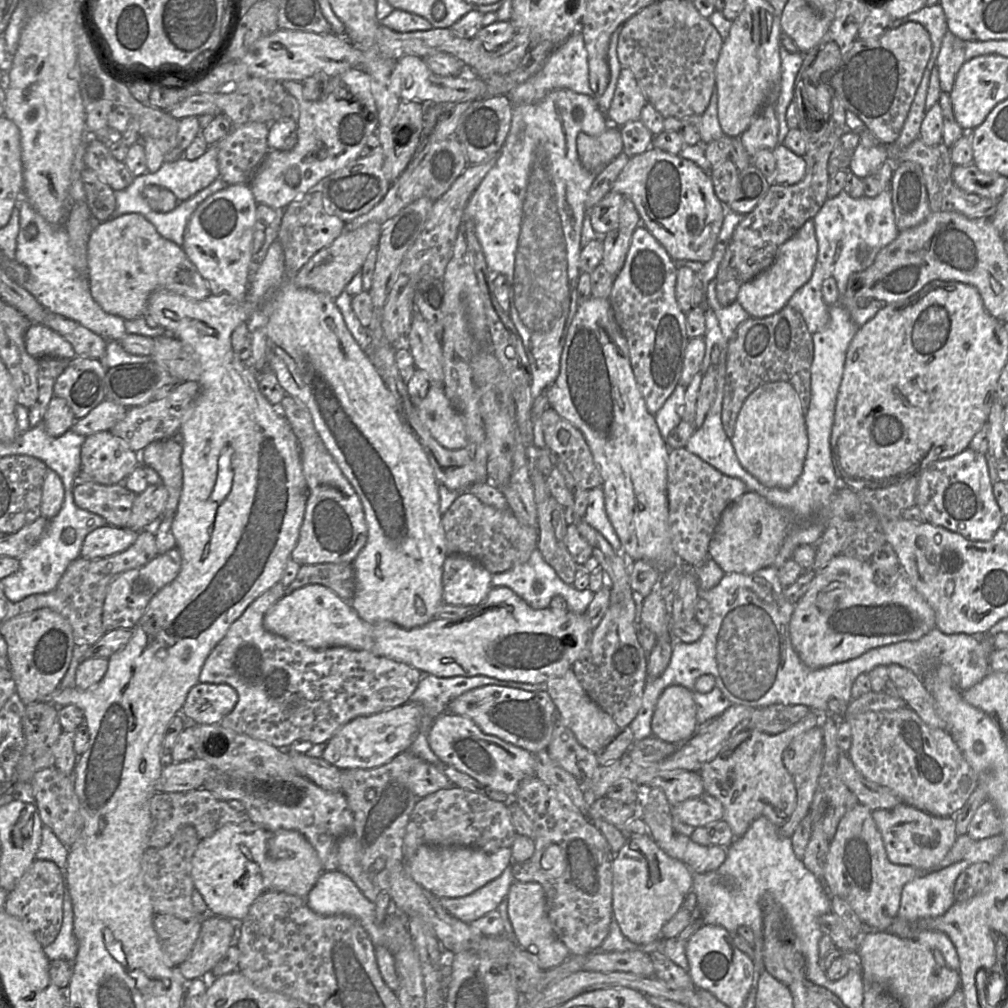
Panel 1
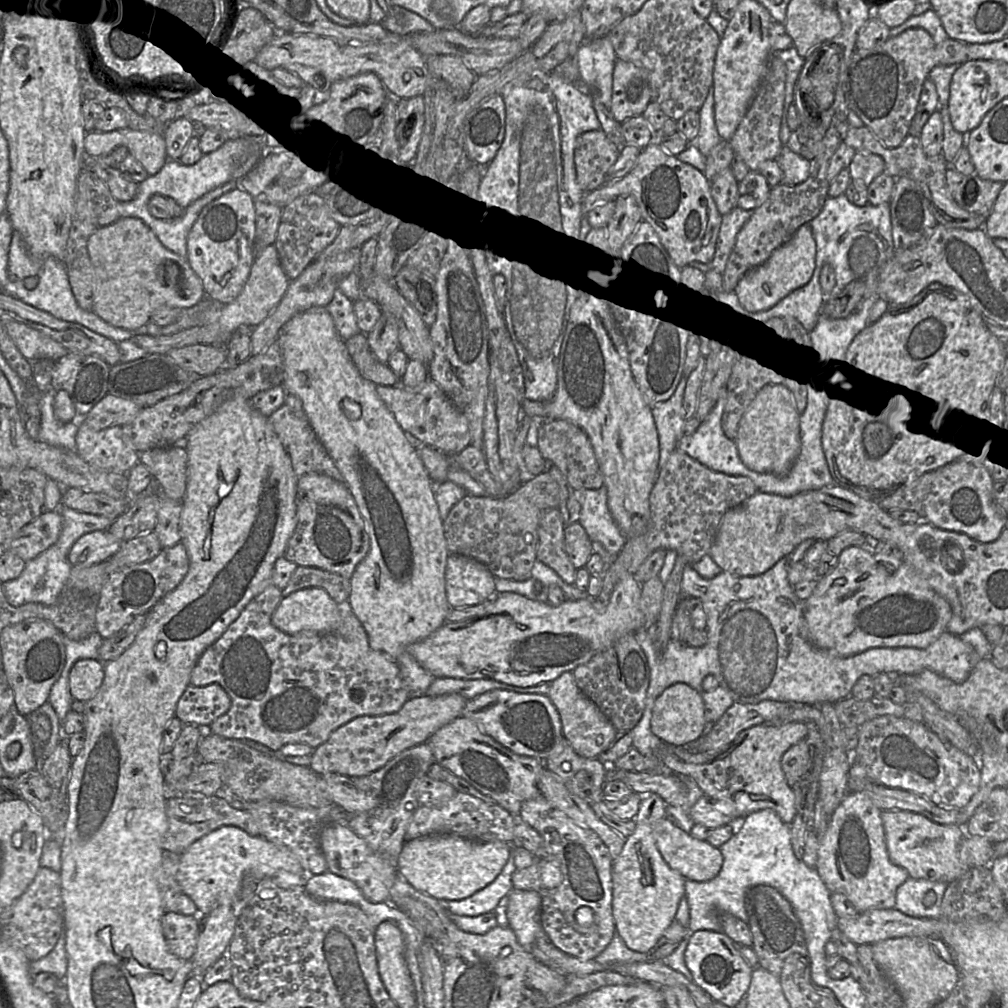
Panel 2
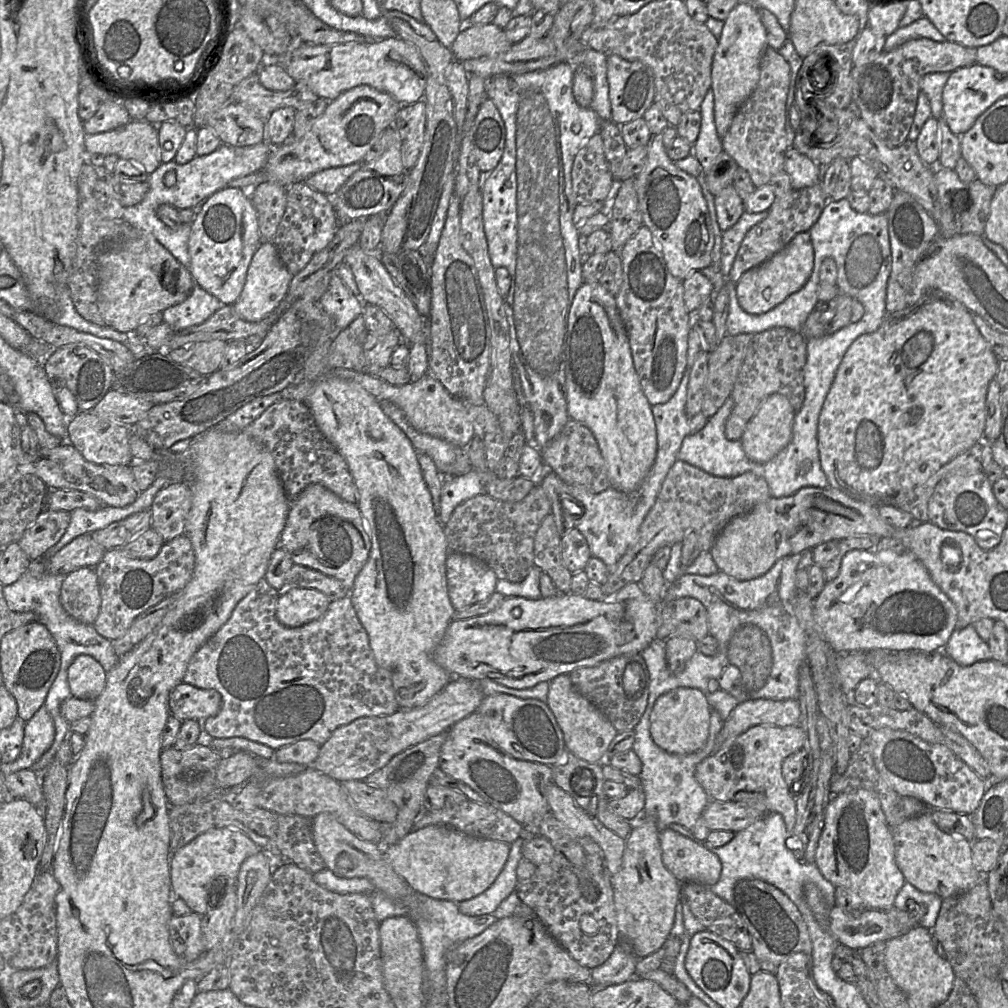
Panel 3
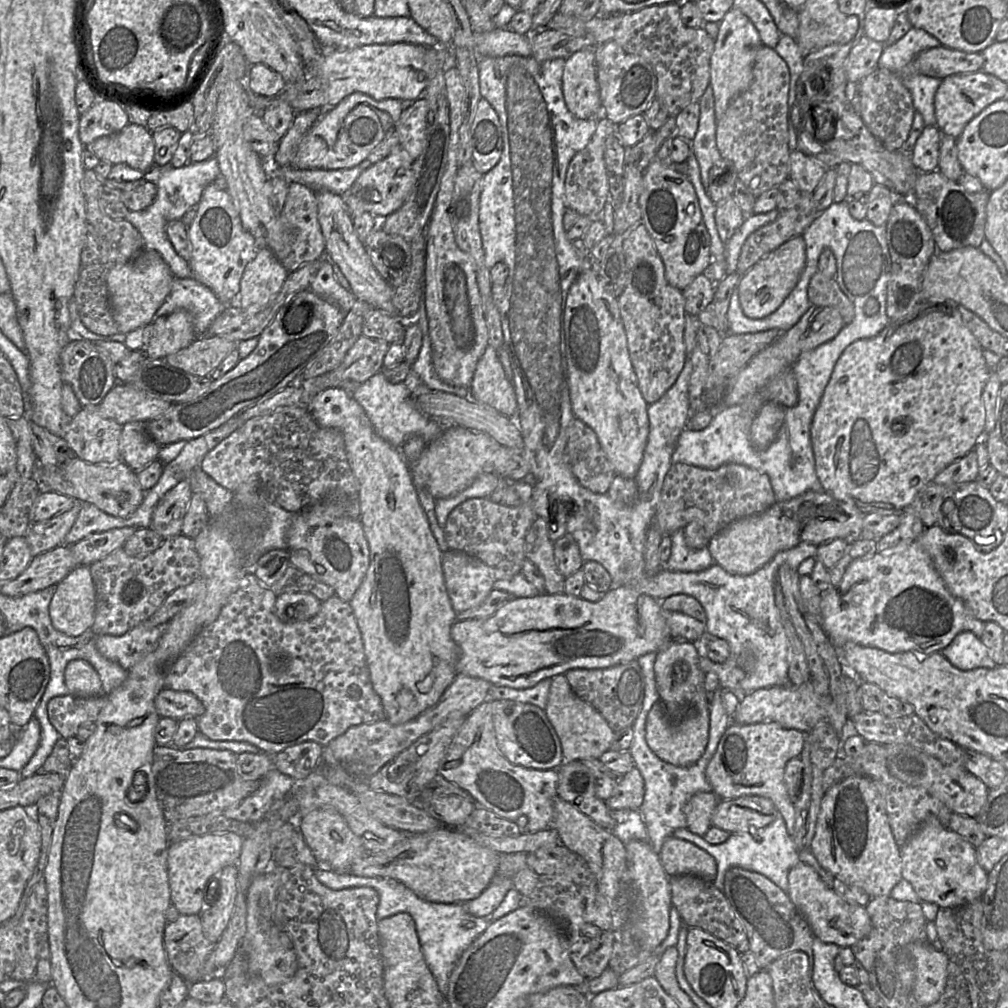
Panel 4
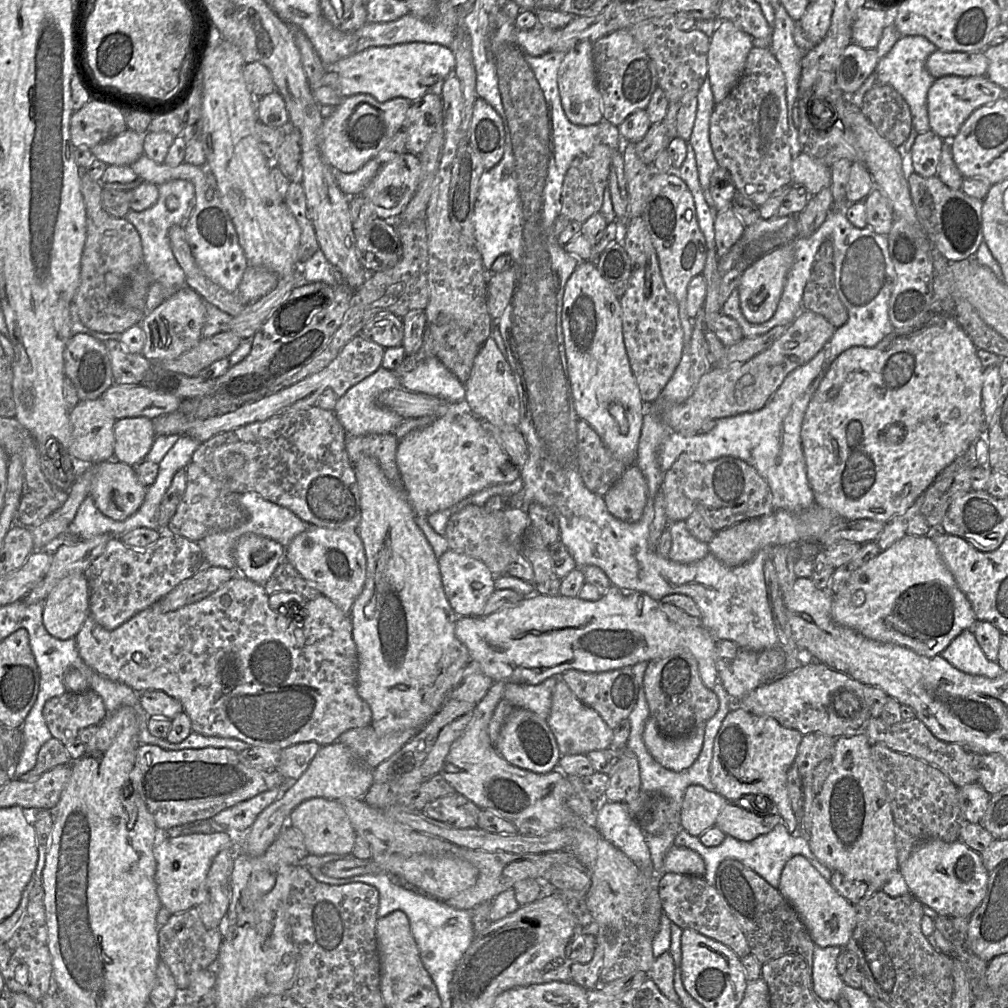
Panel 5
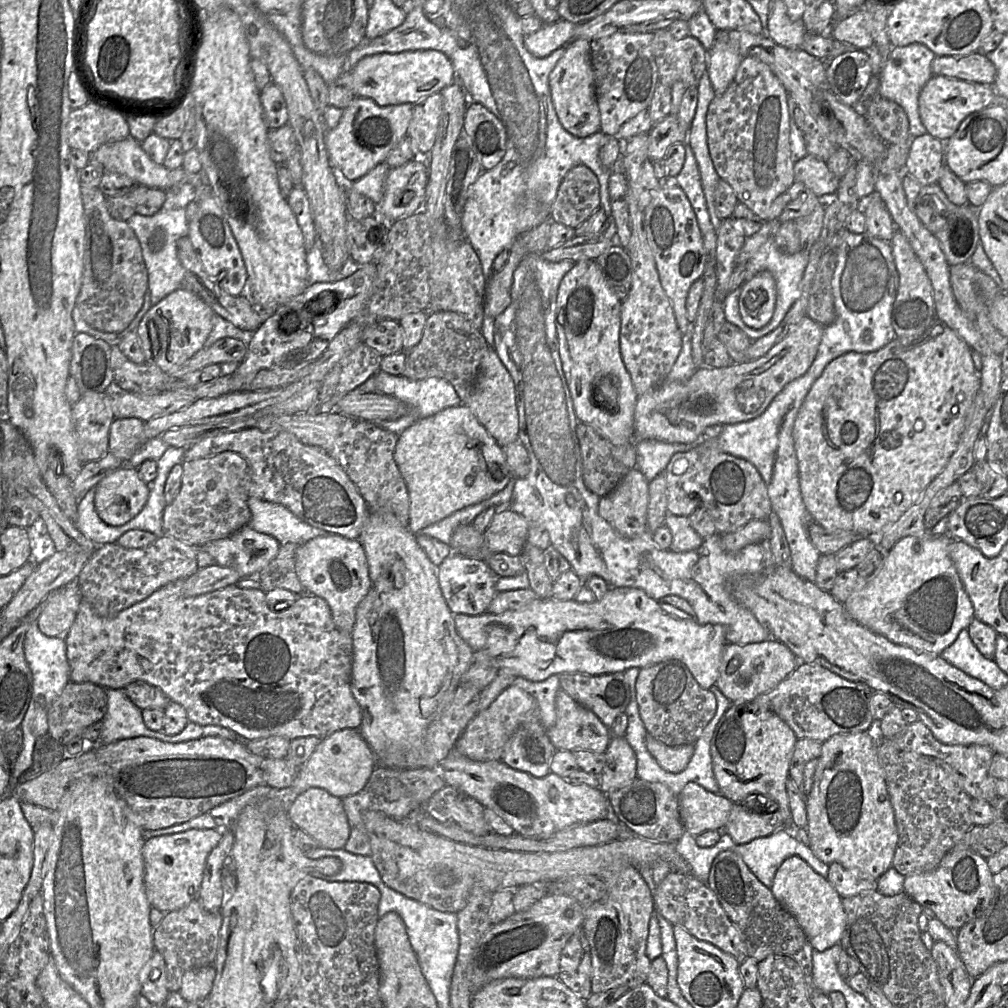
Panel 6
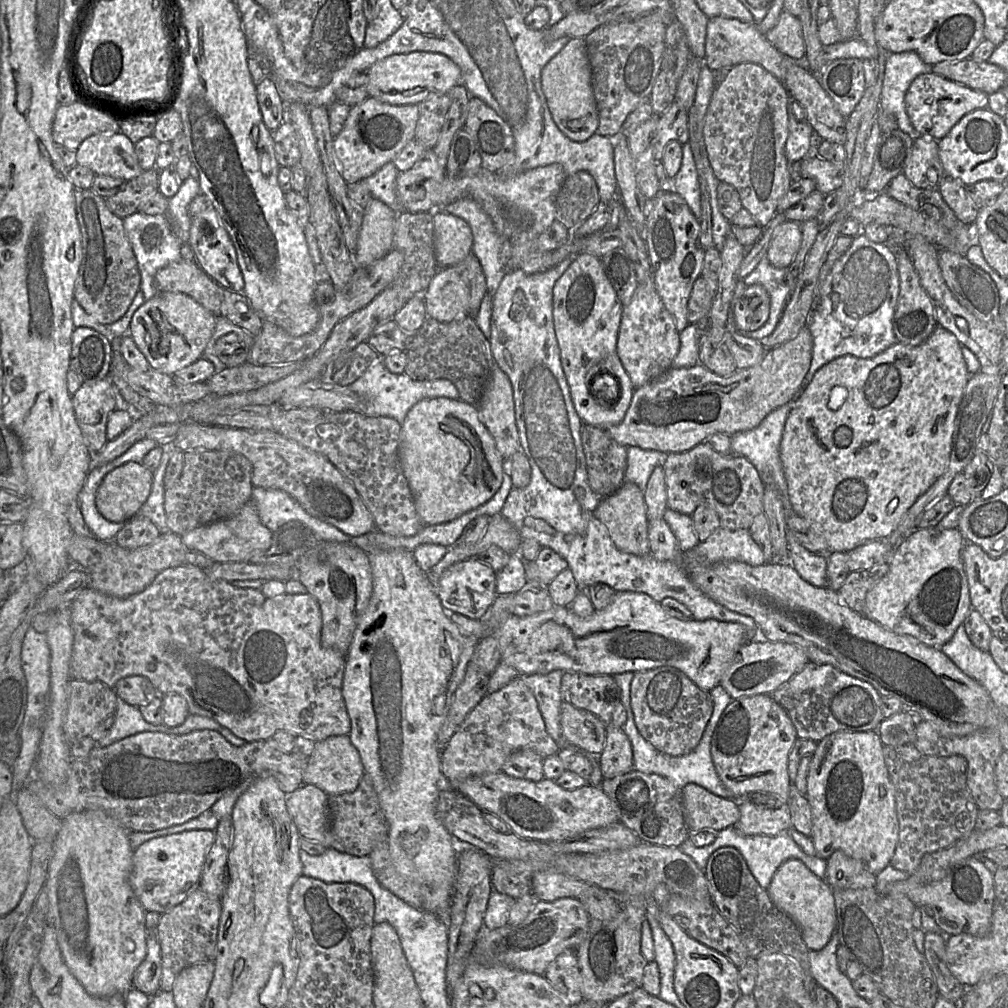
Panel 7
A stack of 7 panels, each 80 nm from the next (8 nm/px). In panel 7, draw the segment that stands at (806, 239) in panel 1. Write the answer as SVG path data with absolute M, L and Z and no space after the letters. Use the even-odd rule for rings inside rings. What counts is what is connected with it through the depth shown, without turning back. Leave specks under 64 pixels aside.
M758 284L747 286L738 299L734 299L731 318L738 332L761 328L770 314L770 297Z

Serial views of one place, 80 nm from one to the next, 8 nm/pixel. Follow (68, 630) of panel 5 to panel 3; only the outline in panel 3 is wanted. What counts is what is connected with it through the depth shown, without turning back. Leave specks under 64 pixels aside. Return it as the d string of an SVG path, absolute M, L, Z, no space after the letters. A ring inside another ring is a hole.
M81 567L65 576L60 589L60 603L75 620L93 625L100 610L98 578L91 567Z

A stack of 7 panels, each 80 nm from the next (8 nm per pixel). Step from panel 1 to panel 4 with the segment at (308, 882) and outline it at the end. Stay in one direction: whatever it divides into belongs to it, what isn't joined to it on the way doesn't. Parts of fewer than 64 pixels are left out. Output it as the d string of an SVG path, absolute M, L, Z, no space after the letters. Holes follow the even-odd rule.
M222 832L222 833L211 833L211 834L204 834L200 836L194 836L194 837L190 837L179 842L170 843L169 848L168 848L167 867L168 867L169 886L170 886L170 892L171 892L171 905L174 905L181 915L201 914L202 911L206 909L206 906L207 907L209 906L203 903L205 889L209 881L212 879L211 883L213 883L214 880L216 880L216 883L218 885L216 876L219 874L219 872L227 866L237 865L239 856L241 853L243 841L244 841L244 838L239 836L238 834L235 834L233 832Z

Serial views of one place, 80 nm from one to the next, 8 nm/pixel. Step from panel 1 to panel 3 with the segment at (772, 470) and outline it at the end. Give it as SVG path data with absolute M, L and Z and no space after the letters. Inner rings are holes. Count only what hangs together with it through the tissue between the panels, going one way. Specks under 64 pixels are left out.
M775 393L765 399L740 438L747 457L766 463L782 451L791 440L795 412L781 394Z

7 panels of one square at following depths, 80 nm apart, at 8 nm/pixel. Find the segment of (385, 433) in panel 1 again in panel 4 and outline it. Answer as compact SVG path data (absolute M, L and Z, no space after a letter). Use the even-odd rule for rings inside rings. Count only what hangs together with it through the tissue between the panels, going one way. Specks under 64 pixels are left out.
M341 387L326 388L313 398L310 411L320 426L342 433L349 464L359 483L359 520L369 546L369 567L349 603L361 632L373 689L382 701L384 719L392 724L402 724L434 706L457 675L460 651L451 638L457 613L444 582L443 552L420 504L410 463L400 448L376 434L364 409L351 394Z

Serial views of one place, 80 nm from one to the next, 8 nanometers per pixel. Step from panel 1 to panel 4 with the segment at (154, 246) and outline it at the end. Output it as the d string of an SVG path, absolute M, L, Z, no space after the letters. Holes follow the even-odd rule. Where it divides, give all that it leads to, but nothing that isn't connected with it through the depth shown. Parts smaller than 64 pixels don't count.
M142 249L131 261L114 267L106 277L107 291L113 319L120 333L151 324L156 313L171 291L175 279L168 264L154 250Z

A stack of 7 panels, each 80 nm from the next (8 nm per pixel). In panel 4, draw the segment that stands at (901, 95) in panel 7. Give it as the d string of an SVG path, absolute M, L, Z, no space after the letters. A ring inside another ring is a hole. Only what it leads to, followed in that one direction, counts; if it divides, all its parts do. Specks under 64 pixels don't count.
M911 29L896 43L886 46L878 60L879 69L887 69L898 74L908 66L917 55L930 48L939 47L940 41L923 29ZM922 74L902 78L903 85L911 94L914 109L921 114L925 126L936 125L934 96L942 80Z

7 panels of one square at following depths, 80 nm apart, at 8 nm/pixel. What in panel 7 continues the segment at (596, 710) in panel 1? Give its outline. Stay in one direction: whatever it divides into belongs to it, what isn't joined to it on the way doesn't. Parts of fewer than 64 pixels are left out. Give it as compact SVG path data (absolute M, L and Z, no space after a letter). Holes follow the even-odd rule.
M563 701L561 727L567 743L590 755L603 751L607 726L593 713Z

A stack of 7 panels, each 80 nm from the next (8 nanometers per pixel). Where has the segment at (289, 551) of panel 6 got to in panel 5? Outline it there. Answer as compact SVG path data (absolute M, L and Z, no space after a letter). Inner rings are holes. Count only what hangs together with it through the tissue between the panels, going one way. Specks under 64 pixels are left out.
M287 559L280 562L271 577L263 584L263 587L268 595L287 591L299 593L307 600L322 596L321 592L305 580Z

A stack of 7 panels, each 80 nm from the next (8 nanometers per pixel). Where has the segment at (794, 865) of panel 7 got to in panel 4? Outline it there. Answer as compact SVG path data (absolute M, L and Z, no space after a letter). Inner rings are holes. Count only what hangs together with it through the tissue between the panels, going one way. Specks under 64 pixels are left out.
M799 862L788 873L788 897L810 926L814 937L824 943L851 947L871 931L871 919L866 908L851 904L835 893L809 865Z

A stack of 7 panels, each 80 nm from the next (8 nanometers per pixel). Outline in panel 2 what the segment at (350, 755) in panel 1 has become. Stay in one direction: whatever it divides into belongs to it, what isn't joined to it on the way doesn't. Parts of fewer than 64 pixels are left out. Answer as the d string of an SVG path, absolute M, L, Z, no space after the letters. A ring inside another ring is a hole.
M458 693L440 696L421 696L409 698L400 710L383 715L362 715L334 730L329 738L314 749L311 754L310 768L318 775L336 773L359 777L366 776L383 767L389 760L402 751L419 743L428 742L429 738L442 726L462 716L467 699Z

